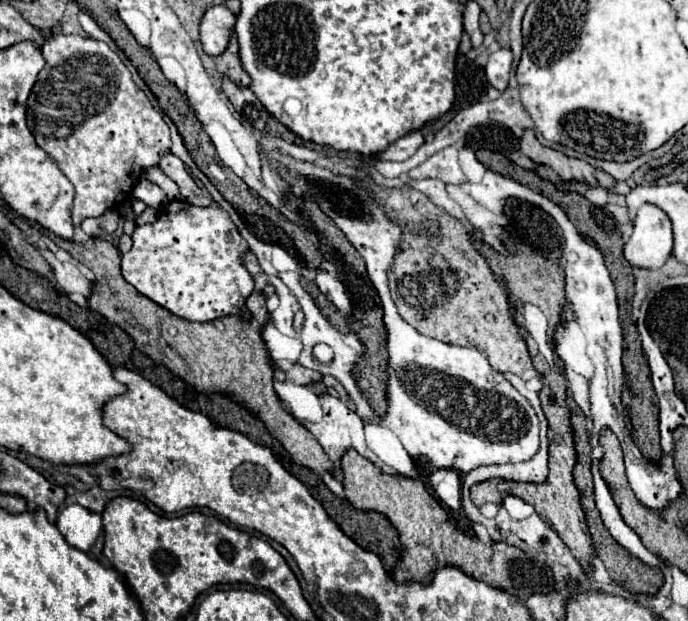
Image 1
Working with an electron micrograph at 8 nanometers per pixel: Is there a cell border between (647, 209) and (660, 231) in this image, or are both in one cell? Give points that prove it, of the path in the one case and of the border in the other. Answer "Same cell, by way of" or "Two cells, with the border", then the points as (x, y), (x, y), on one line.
Same cell, by way of (648, 226)

